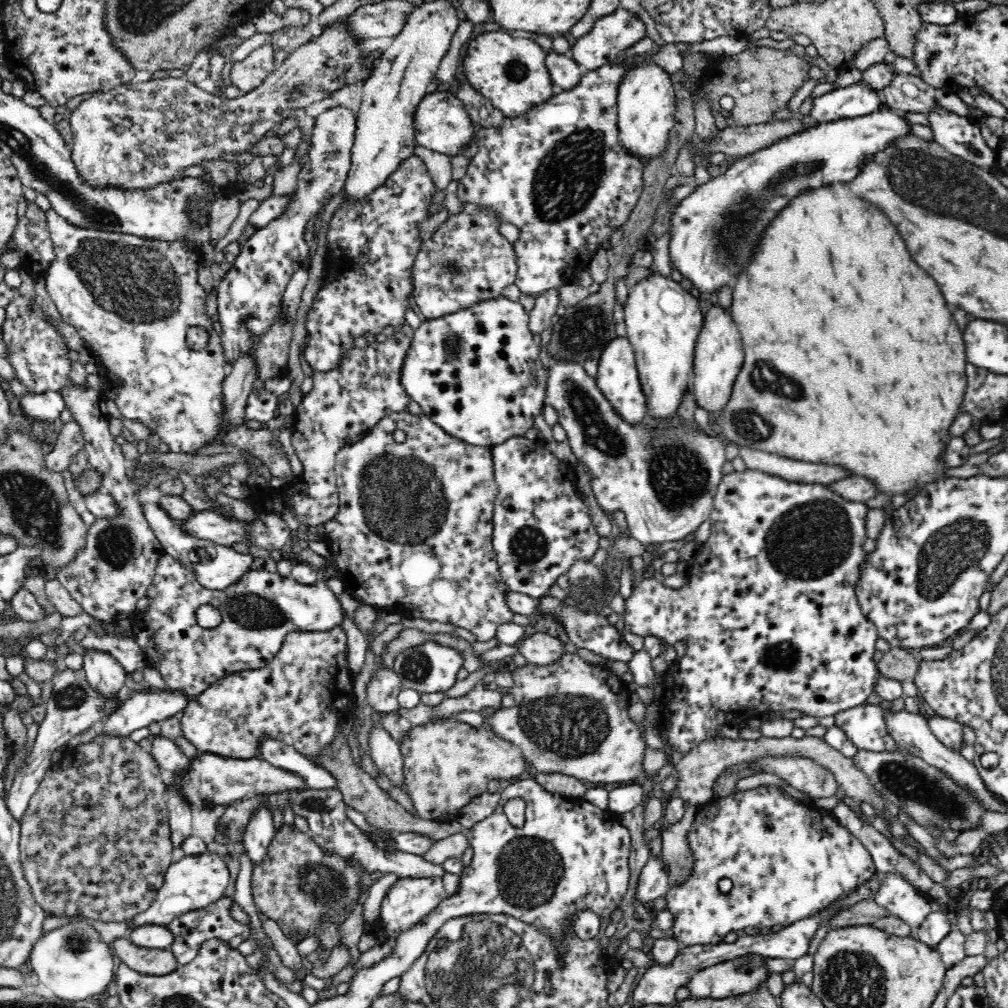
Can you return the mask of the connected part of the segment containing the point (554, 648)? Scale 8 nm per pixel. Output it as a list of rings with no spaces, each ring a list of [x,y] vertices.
[[[534,633],[522,640],[517,648],[529,664],[536,666],[552,666],[566,654],[564,642],[548,633]]]

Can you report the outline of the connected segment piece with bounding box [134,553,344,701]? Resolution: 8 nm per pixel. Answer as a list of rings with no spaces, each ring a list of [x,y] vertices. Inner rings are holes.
[[[164,553],[160,556],[158,566],[156,566],[156,574],[154,574],[154,582],[152,582],[148,587],[146,595],[150,597],[150,608],[146,608],[144,611],[140,612],[140,630],[138,630],[138,633],[134,636],[135,640],[143,652],[146,665],[156,668],[156,670],[158,670],[162,675],[168,688],[170,690],[184,693],[188,701],[200,697],[205,691],[208,691],[208,688],[211,688],[212,685],[218,685],[221,681],[228,678],[228,676],[232,676],[232,674],[238,674],[238,672],[244,672],[246,670],[266,668],[266,666],[274,660],[278,651],[281,649],[282,644],[284,644],[286,635],[290,632],[327,631],[336,627],[337,624],[342,623],[344,620],[342,612],[342,597],[337,596],[324,582],[316,582],[316,584],[308,586],[307,584],[300,584],[289,576],[282,576],[276,572],[248,569],[234,584],[230,584],[223,589],[210,589],[200,584],[194,573],[190,572],[190,570],[188,570],[184,565],[181,565],[168,553]],[[202,606],[212,606],[212,608],[216,608],[216,610],[221,614],[221,621],[215,627],[202,627],[202,625],[198,623],[198,615],[196,614],[198,614],[198,610],[200,610]]]

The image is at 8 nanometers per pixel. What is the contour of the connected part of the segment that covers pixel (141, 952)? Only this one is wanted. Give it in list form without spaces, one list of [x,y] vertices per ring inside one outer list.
[[[118,937],[117,939],[114,939],[111,942],[111,948],[113,949],[113,954],[119,956],[121,961],[124,962],[129,968],[132,968],[138,972],[156,976],[164,976],[166,973],[174,972],[179,968],[176,957],[170,950],[144,948],[143,946],[138,946],[132,943],[128,937]]]

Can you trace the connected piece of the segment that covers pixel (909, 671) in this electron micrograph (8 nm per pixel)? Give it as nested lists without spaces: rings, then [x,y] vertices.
[[[892,647],[887,652],[882,652],[876,660],[878,672],[895,680],[904,680],[911,678],[916,672],[918,661],[906,649]]]

